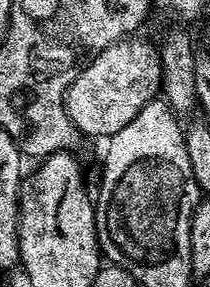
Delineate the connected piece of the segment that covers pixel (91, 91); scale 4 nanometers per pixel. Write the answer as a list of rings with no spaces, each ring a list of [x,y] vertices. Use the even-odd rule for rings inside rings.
[[[140,36],[123,38],[95,55],[70,84],[64,93],[66,116],[81,135],[107,140],[122,132],[122,128],[126,128],[126,124],[130,124],[130,120],[134,120],[134,116],[161,93],[161,76],[159,49],[143,42]]]

